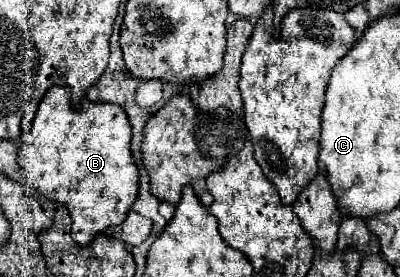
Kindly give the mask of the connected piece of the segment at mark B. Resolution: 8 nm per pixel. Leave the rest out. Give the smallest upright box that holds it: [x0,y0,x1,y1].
[17,86,137,246]

